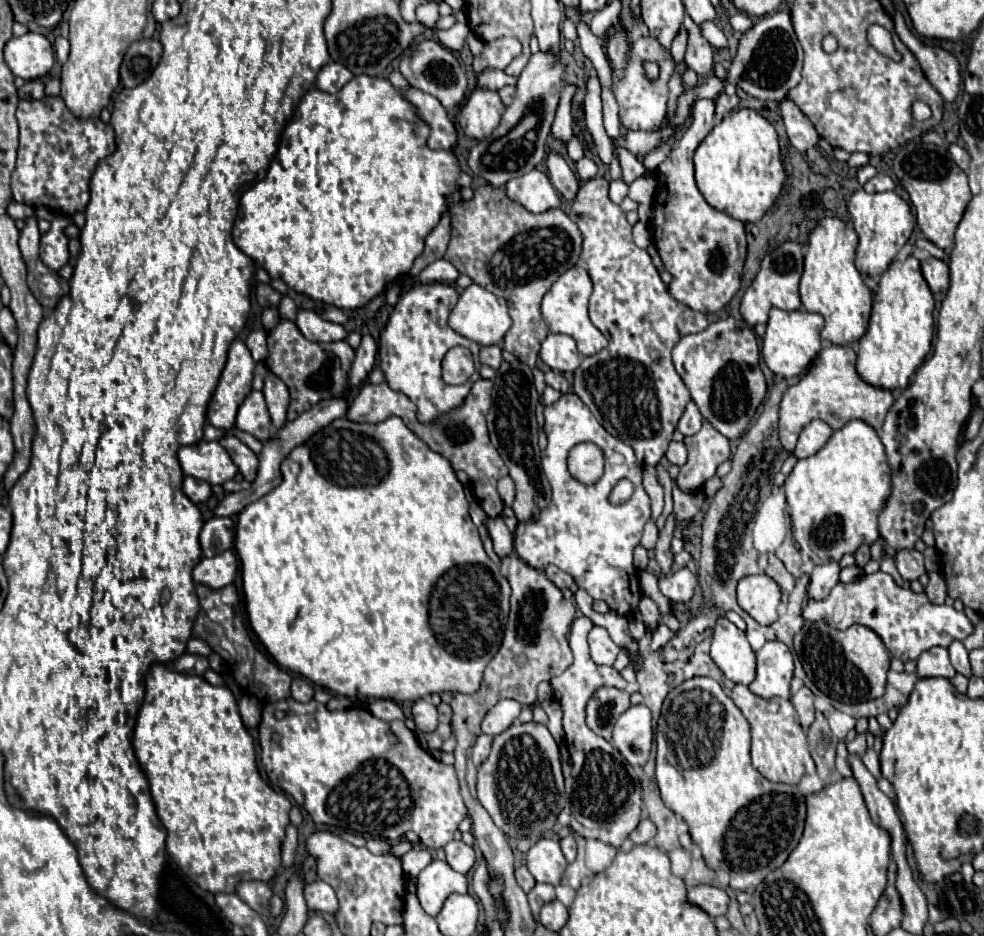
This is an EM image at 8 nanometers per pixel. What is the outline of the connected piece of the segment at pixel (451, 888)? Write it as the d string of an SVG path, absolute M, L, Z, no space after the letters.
M433 860L421 874L417 882L417 896L423 910L429 916L437 916L445 900L451 894L467 894L467 878L455 872L447 862Z

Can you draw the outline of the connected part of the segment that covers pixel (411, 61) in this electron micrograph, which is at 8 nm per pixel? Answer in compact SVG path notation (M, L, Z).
M421 40L413 48L413 52L405 60L401 60L399 70L413 88L419 88L419 90L435 96L447 110L463 104L463 100L465 100L465 90L467 90L465 70L459 66L453 52L449 52L447 48L443 48L441 44L437 44L433 40Z

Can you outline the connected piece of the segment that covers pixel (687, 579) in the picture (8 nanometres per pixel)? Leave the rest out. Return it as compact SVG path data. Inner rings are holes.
M681 568L673 572L669 578L659 578L659 590L673 602L689 602L695 594L697 576L689 568Z

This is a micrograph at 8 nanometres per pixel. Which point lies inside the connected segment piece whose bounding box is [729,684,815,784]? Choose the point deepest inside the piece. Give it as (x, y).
(780, 752)

